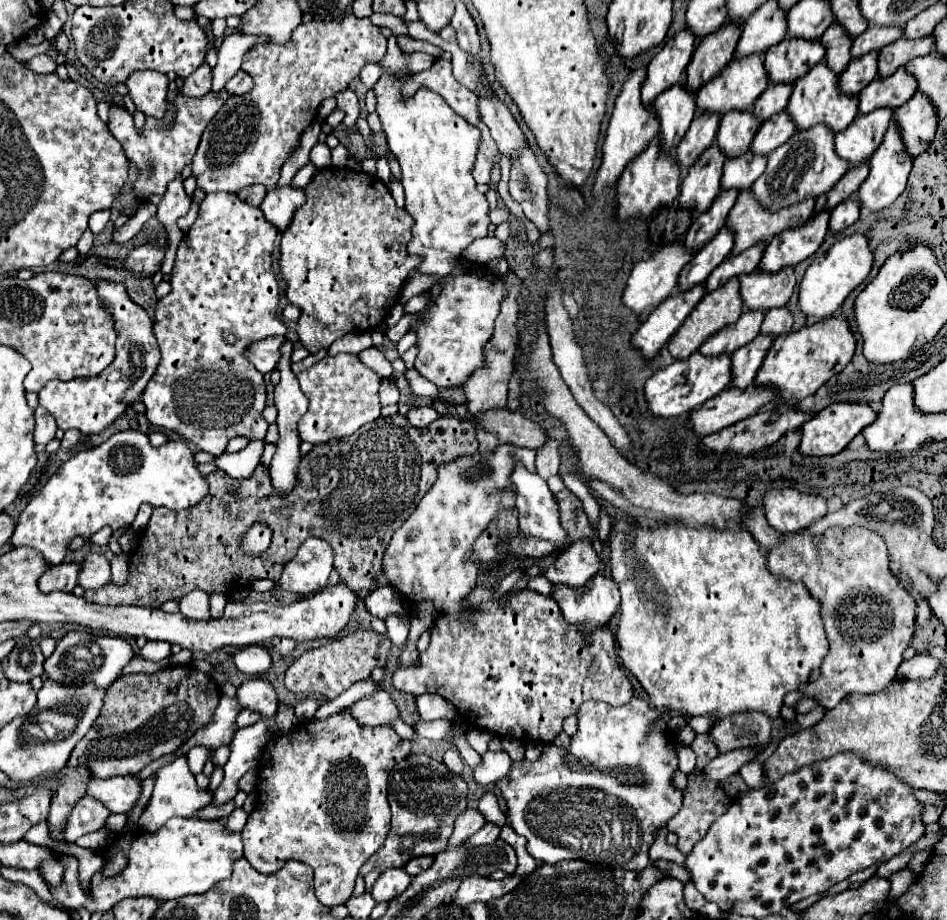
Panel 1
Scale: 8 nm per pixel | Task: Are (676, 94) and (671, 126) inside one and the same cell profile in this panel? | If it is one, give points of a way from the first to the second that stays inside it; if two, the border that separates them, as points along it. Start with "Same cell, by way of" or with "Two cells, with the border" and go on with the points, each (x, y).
Same cell, by way of (674, 110)

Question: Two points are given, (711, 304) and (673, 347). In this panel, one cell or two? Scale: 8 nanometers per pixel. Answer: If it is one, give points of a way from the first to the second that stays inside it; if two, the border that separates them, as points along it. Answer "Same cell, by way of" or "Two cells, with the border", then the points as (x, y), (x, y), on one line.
Same cell, by way of (694, 326)

